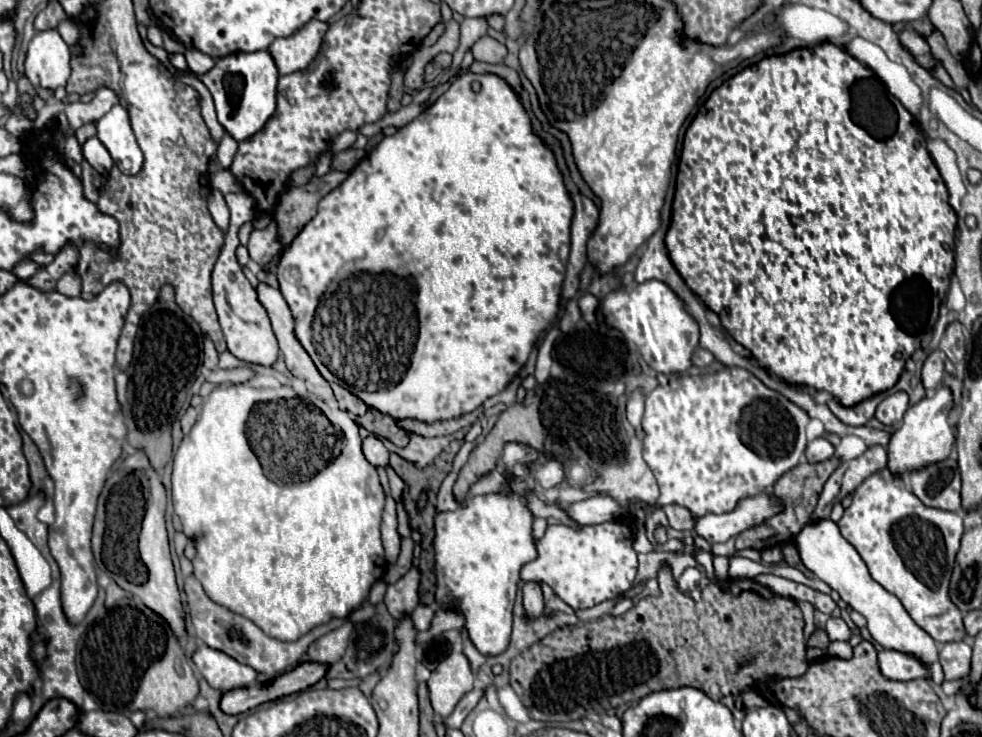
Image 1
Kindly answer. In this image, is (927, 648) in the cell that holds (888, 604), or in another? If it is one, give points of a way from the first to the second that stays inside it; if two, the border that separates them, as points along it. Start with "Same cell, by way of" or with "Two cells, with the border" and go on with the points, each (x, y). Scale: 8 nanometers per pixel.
Same cell, by way of (910, 627)

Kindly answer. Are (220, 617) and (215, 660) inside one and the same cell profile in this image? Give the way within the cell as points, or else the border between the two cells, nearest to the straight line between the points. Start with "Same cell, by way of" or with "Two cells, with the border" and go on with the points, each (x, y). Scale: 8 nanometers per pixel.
Two cells, with the border (199, 643), (207, 644), (213, 649), (227, 653), (227, 655), (236, 659), (239, 663), (252, 667), (258, 674)

